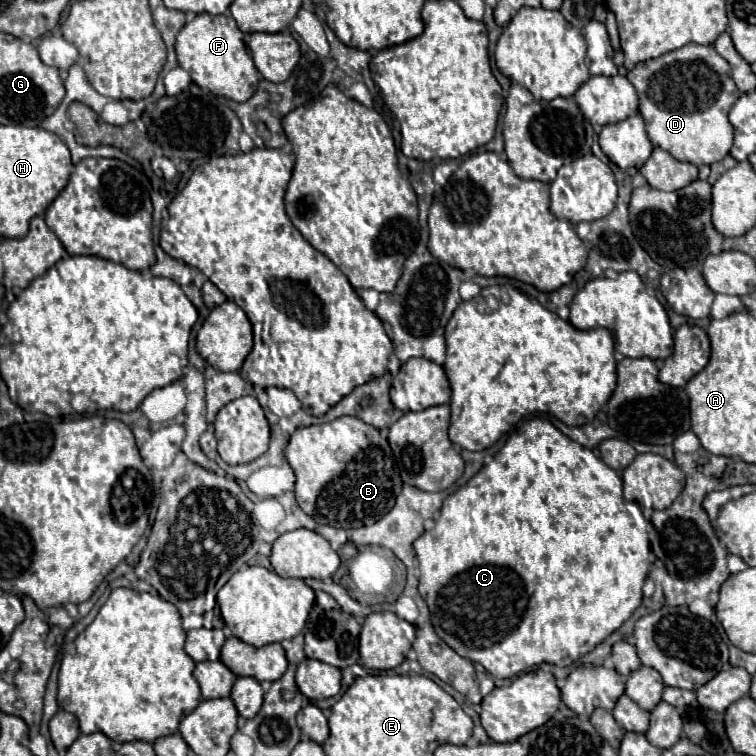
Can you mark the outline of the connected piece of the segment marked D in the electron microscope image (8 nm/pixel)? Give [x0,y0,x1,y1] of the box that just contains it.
[626,43,738,165]

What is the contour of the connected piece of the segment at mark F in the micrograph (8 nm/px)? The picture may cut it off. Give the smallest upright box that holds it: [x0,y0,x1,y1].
[176,13,260,101]

